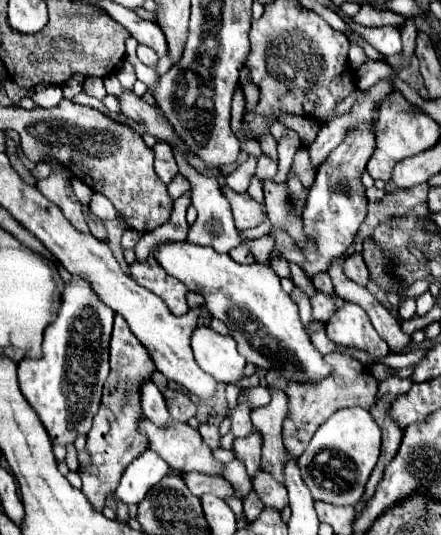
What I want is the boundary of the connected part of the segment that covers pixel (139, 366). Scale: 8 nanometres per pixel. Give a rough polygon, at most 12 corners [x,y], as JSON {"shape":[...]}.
{"shape":[[114,318],[110,376],[86,436],[82,494],[102,512],[126,466],[136,432],[142,378],[156,368]]}

